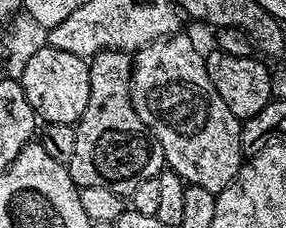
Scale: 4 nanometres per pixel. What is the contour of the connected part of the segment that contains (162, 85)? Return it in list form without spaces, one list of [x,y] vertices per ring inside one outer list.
[[[186,32],[173,34],[170,38],[162,38],[158,42],[153,42],[142,47],[133,55],[133,70],[129,79],[129,96],[130,104],[134,107],[136,116],[140,116],[140,120],[146,125],[147,130],[154,136],[154,141],[160,144],[162,155],[166,157],[166,166],[174,171],[182,178],[183,182],[191,186],[199,186],[200,188],[208,188],[215,192],[223,190],[226,185],[234,181],[234,177],[238,175],[238,169],[242,167],[244,155],[242,153],[242,122],[227,105],[224,100],[220,100],[220,92],[216,92],[216,88],[212,88],[212,80],[208,80],[208,72],[206,71],[206,59],[203,51],[198,51],[198,46],[192,39],[186,35]]]

